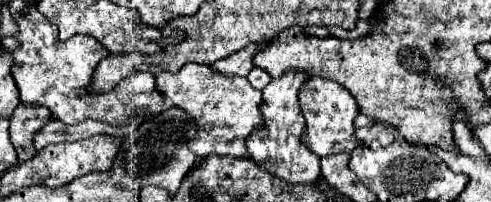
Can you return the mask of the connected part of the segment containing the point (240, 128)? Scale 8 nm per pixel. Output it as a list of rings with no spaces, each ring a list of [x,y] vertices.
[[[189,63],[181,67],[179,73],[159,73],[157,91],[195,121],[197,135],[189,141],[189,149],[195,155],[207,157],[209,153],[217,153],[245,159],[249,157],[245,141],[263,125],[263,95],[251,87],[247,77],[227,77],[213,71],[209,65]]]

